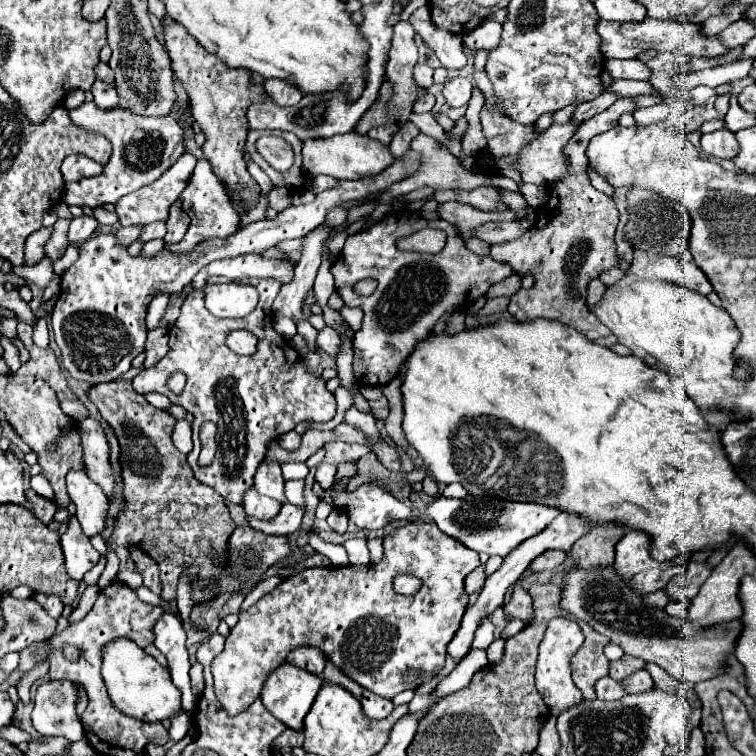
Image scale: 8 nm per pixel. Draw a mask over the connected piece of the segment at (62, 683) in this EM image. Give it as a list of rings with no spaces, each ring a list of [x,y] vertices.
[[[48,680],[38,686],[34,712],[34,728],[40,736],[64,736],[70,742],[84,738],[84,728],[76,718],[76,688],[68,680]]]

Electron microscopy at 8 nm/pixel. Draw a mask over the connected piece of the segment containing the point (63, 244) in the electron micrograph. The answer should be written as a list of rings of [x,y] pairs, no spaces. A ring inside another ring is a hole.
[[[58,218],[56,224],[52,226],[52,234],[50,234],[50,238],[48,238],[45,245],[47,246],[45,251],[51,259],[60,258],[64,254],[64,250],[68,248],[70,242],[66,238],[66,232],[68,232],[70,222],[71,219]]]

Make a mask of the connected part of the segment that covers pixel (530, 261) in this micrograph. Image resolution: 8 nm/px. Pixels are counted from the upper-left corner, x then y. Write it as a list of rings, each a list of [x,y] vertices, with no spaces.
[[[622,98],[612,104],[612,108],[596,114],[594,118],[586,120],[578,126],[572,140],[564,146],[564,156],[568,156],[568,164],[572,172],[564,176],[560,184],[550,184],[548,202],[538,210],[536,224],[520,238],[494,244],[490,256],[494,260],[510,264],[518,274],[532,272],[536,276],[536,284],[530,290],[518,290],[510,298],[508,312],[518,322],[532,322],[536,318],[558,320],[560,324],[576,328],[588,340],[598,340],[608,336],[608,328],[588,310],[586,306],[586,292],[590,280],[598,278],[602,272],[618,266],[618,254],[614,244],[614,232],[618,226],[618,208],[612,198],[598,192],[590,186],[588,180],[588,158],[586,158],[586,144],[592,136],[610,130],[618,124],[620,114],[634,112],[632,98]]]

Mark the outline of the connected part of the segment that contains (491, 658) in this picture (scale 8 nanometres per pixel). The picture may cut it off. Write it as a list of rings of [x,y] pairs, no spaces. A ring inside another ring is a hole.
[[[502,638],[494,640],[486,652],[488,652],[488,662],[496,664],[502,658],[502,654],[504,654],[504,640]]]

